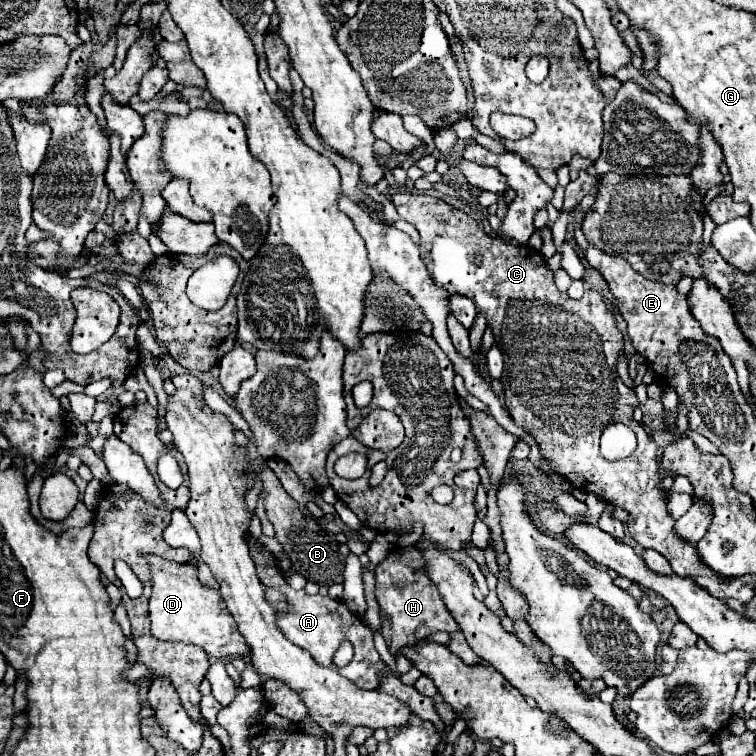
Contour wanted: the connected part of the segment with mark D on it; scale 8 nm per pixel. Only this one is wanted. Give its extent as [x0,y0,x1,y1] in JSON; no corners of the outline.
[147,556,247,658]

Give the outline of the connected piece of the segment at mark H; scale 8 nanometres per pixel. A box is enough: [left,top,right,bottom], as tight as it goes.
[375,546,459,656]

